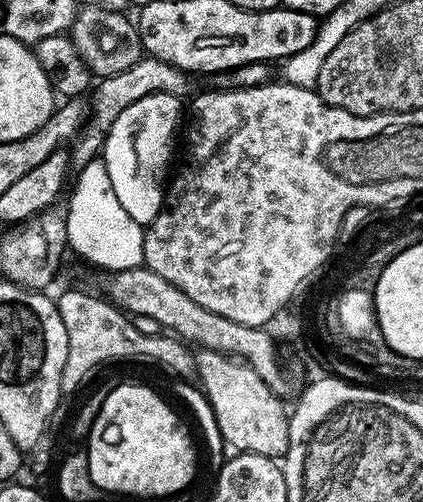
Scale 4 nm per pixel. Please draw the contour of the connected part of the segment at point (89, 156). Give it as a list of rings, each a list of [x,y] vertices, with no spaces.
[[[148,54],[142,55],[141,60],[135,62],[135,66],[131,66],[127,70],[119,70],[119,74],[100,77],[91,92],[89,119],[86,120],[71,144],[72,167],[80,170],[83,166],[94,163],[102,155],[107,134],[111,130],[111,126],[115,126],[115,118],[119,118],[119,114],[123,114],[123,110],[127,110],[127,106],[131,106],[131,102],[139,102],[139,98],[147,98],[147,94],[188,97],[190,95],[189,80],[191,80],[190,73]]]

